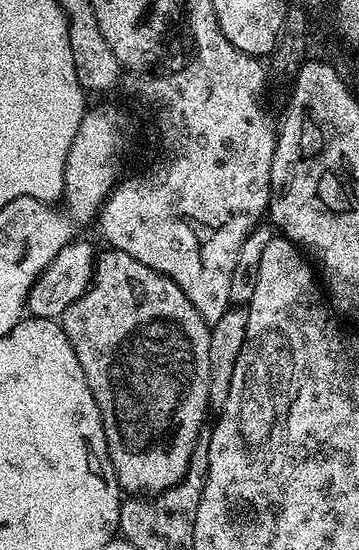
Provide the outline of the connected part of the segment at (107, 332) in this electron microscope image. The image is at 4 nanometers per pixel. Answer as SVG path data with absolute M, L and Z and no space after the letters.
M108 247L97 256L96 269L92 272L92 283L88 290L79 297L70 307L66 307L62 318L62 324L66 335L70 339L70 347L74 347L74 355L78 355L78 363L82 363L82 371L86 375L86 383L94 395L94 403L98 403L98 411L102 415L102 427L106 431L106 447L108 458L114 467L114 475L121 490L128 495L155 495L165 493L170 487L174 487L188 473L192 452L196 446L197 435L206 425L204 412L209 412L208 384L210 383L210 335L209 325L198 315L194 303L182 295L182 287L174 283L166 275L146 267L146 263L138 263L126 251Z

